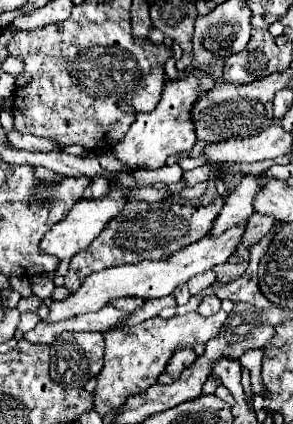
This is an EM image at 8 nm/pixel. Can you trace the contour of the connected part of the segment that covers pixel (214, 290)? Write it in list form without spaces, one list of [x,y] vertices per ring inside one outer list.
[[[276,227],[270,231],[270,235],[264,237],[264,241],[256,249],[252,247],[252,251],[250,251],[250,265],[244,271],[244,275],[240,275],[236,281],[230,281],[230,283],[216,281],[206,291],[202,291],[200,295],[196,295],[194,299],[200,301],[206,295],[216,295],[218,299],[230,299],[234,303],[236,301],[248,301],[248,303],[252,303],[256,307],[262,307],[262,309],[270,307],[272,305],[270,299],[260,291],[260,285],[258,285],[258,261],[260,261],[262,253],[268,249],[274,231],[276,231]]]

